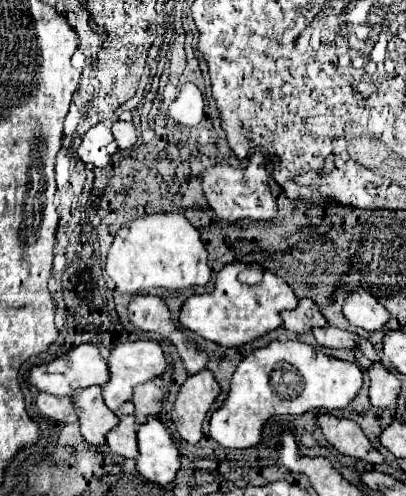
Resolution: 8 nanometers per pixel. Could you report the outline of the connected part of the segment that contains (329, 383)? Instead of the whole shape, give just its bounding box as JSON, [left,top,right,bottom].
[210,341,362,449]

